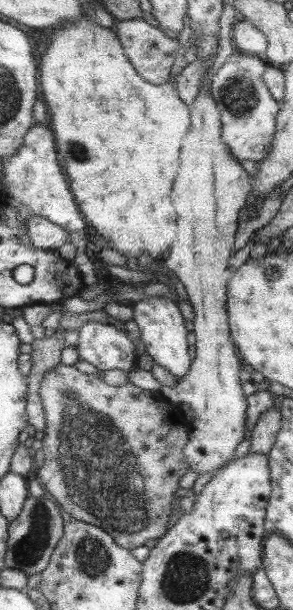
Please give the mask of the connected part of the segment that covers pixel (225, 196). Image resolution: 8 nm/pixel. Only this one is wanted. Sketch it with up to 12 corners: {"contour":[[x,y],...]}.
{"contour":[[202,83],[161,262],[191,305],[189,374],[157,394],[189,404],[183,455],[215,471],[245,438],[225,312],[247,173]]}

